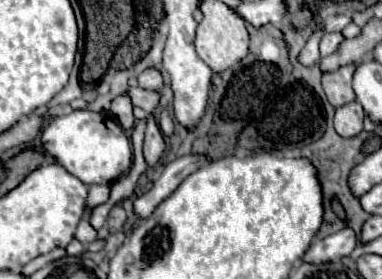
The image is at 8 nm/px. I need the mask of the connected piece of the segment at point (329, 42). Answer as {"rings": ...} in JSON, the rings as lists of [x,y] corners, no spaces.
{"rings":[[[326,33],[326,35],[320,39],[320,55],[322,55],[322,57],[328,57],[328,55],[336,53],[342,41],[344,41],[344,35],[342,35],[342,33]]]}

